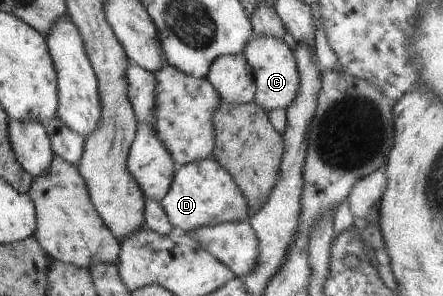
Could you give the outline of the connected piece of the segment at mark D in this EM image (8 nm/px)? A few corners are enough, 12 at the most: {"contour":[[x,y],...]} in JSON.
{"contour":[[212,156],[177,167],[161,206],[192,233],[248,221],[232,175]]}

